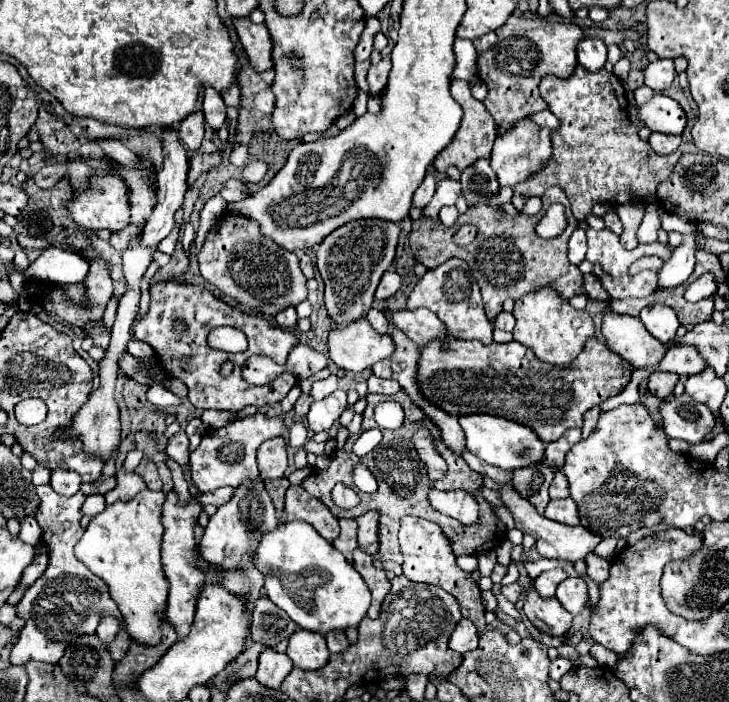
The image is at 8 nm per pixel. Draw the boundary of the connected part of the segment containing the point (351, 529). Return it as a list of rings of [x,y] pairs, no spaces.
[[[339,519],[341,535],[333,541],[333,547],[339,549],[347,559],[353,559],[353,549],[357,547],[357,523],[353,519]]]

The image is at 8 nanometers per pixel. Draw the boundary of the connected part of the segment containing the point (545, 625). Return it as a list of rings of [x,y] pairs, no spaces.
[[[535,589],[527,591],[523,611],[541,633],[553,637],[565,637],[571,629],[573,615],[569,615],[569,611],[565,611],[561,603],[557,603],[555,599],[541,599]]]

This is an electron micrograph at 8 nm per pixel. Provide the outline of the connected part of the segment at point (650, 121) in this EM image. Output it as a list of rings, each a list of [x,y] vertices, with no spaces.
[[[655,93],[645,105],[631,101],[629,107],[635,109],[637,119],[643,121],[645,127],[649,127],[652,132],[681,135],[681,131],[685,129],[687,119],[681,105],[663,93]]]

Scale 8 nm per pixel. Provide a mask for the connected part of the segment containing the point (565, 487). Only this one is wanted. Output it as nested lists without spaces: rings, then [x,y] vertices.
[[[555,471],[555,479],[549,487],[549,495],[551,499],[563,499],[563,497],[569,497],[569,483],[565,479],[565,475],[561,471]]]

